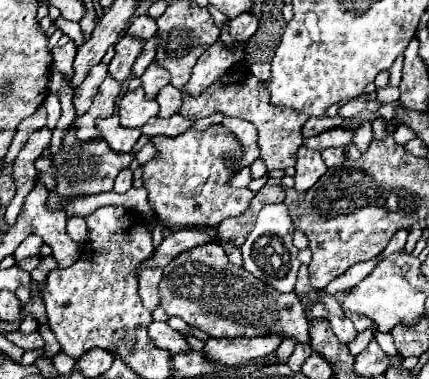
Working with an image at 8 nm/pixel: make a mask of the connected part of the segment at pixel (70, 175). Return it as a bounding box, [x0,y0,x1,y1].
[47,120,133,210]

